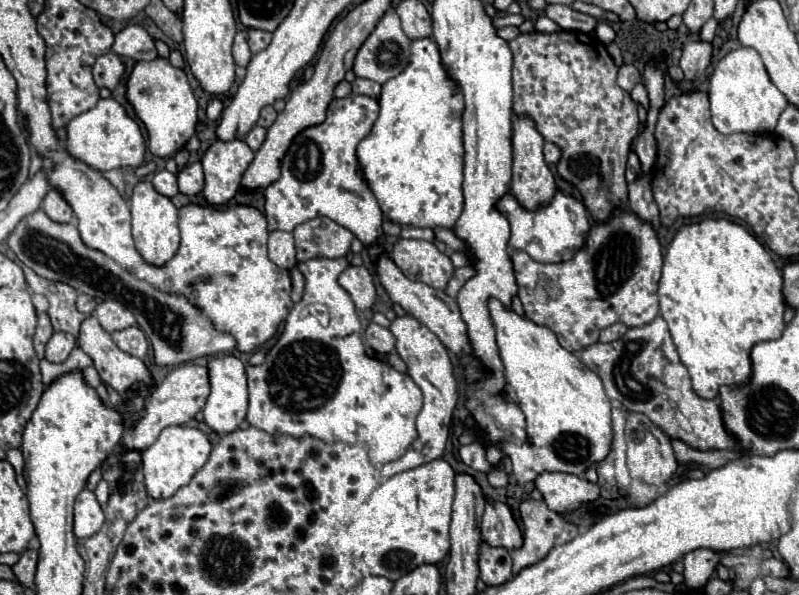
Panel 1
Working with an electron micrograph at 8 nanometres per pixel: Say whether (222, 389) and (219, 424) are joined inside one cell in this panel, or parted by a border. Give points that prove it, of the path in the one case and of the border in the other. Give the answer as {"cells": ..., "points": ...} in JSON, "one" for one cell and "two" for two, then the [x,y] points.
{"cells":"one","points":[[213,409]]}

